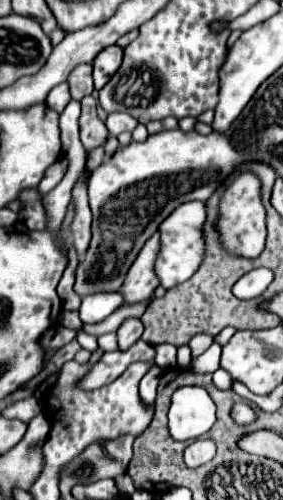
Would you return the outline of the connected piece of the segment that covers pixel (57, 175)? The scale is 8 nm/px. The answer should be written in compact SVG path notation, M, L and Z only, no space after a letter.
M61 157L53 167L49 167L49 169L45 171L45 177L41 179L41 183L39 183L39 187L37 187L41 199L45 197L45 193L49 193L49 191L63 179L65 171L67 171L67 161L65 161L65 157Z

